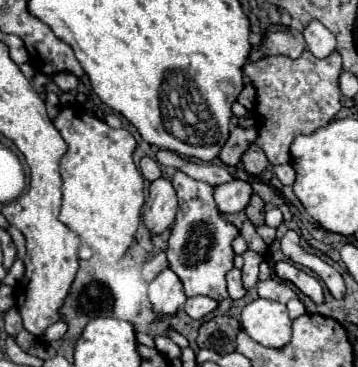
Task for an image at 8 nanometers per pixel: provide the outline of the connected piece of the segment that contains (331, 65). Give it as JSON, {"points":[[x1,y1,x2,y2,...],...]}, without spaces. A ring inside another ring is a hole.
{"points":[[304,52,300,58,268,56,258,62,248,62,244,74,256,88,256,116,258,118,258,138,256,144,266,152,272,166,292,162,288,152,294,136,309,135,318,128,324,128,340,112,340,88,338,78,342,72,342,60,338,52,328,58,316,58,312,52]]}

